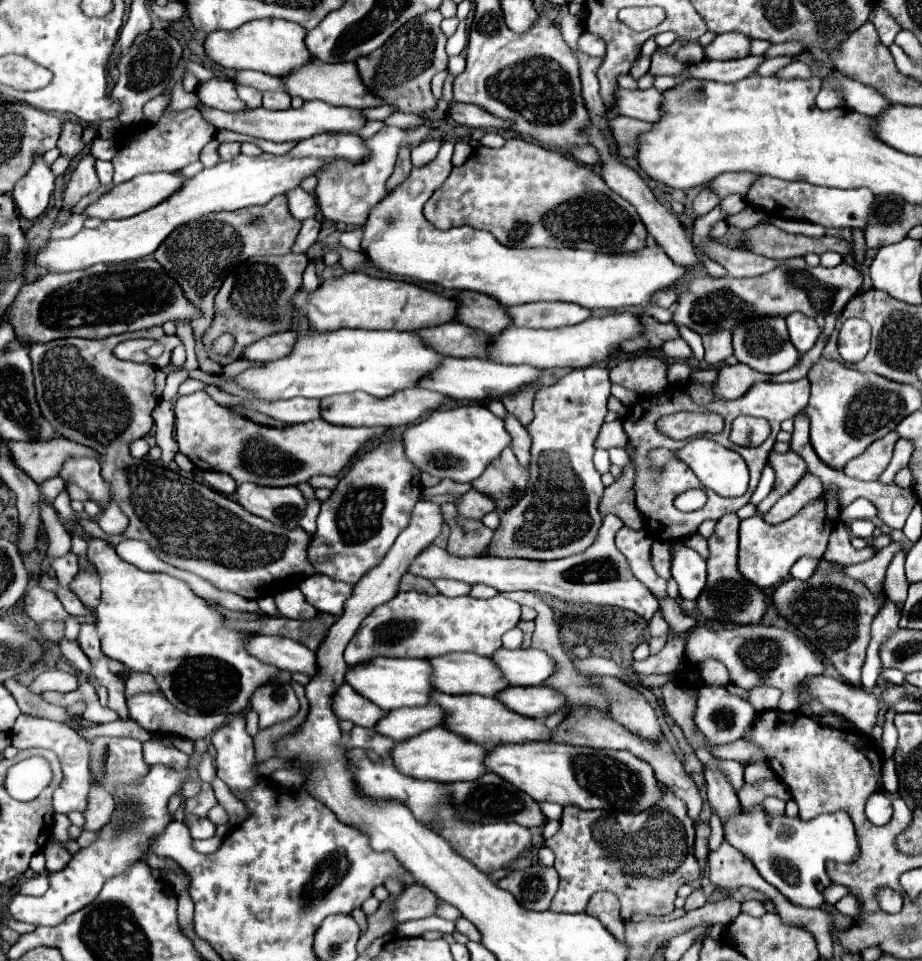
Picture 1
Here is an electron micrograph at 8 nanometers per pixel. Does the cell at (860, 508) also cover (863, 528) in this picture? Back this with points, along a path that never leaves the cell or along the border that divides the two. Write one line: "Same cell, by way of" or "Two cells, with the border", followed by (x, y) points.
Two cells, with the border (848, 524), (851, 523), (851, 521), (856, 521), (859, 519), (873, 521)

